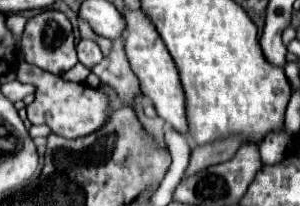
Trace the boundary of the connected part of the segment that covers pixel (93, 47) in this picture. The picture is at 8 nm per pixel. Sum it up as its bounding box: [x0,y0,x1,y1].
[76,39,102,67]

